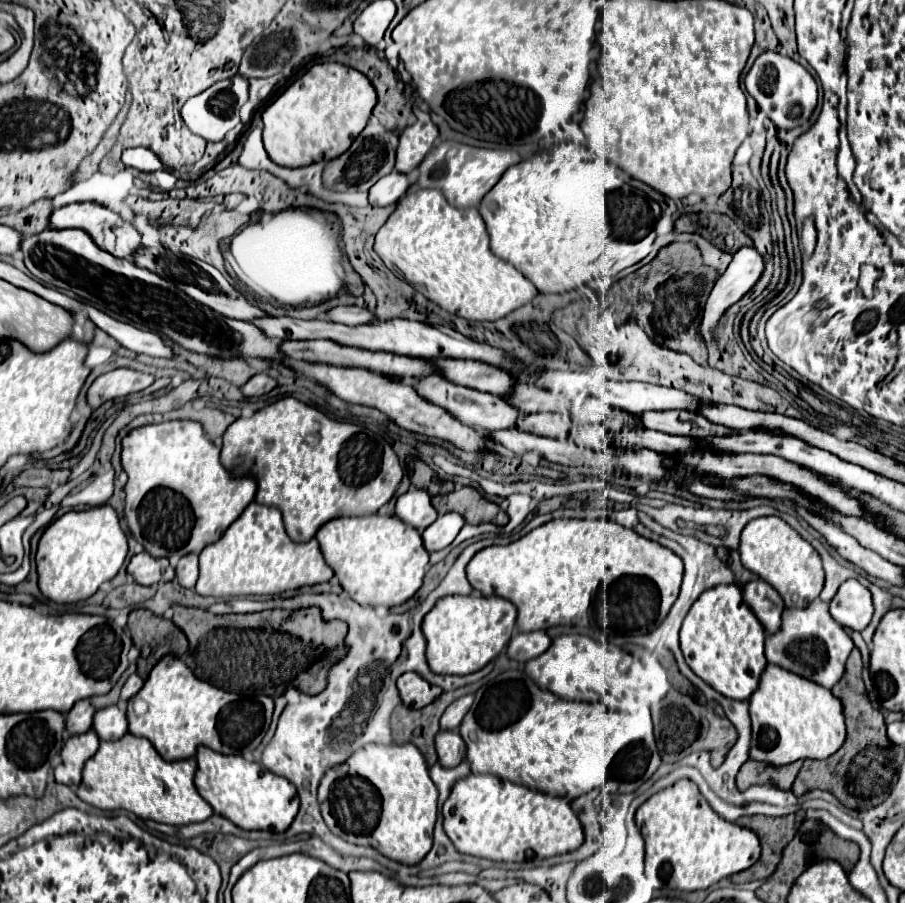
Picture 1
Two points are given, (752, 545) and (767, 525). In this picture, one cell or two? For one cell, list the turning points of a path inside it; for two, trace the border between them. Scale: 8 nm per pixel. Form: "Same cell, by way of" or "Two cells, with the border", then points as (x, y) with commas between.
Same cell, by way of (760, 535)

